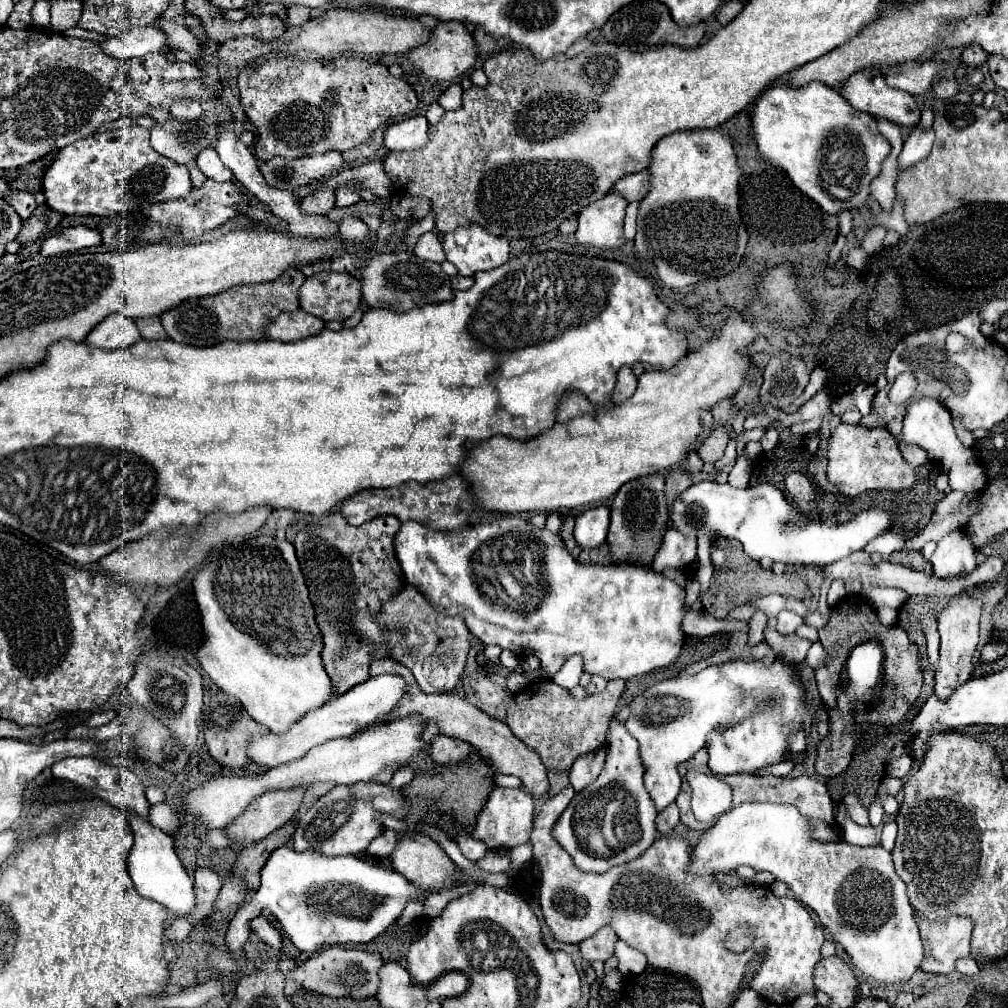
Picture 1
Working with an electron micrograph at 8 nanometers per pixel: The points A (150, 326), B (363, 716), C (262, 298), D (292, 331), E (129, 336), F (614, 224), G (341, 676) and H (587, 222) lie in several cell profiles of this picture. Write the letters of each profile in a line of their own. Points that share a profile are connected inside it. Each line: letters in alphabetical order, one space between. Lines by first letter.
A
B
C
D
E
F H
G

